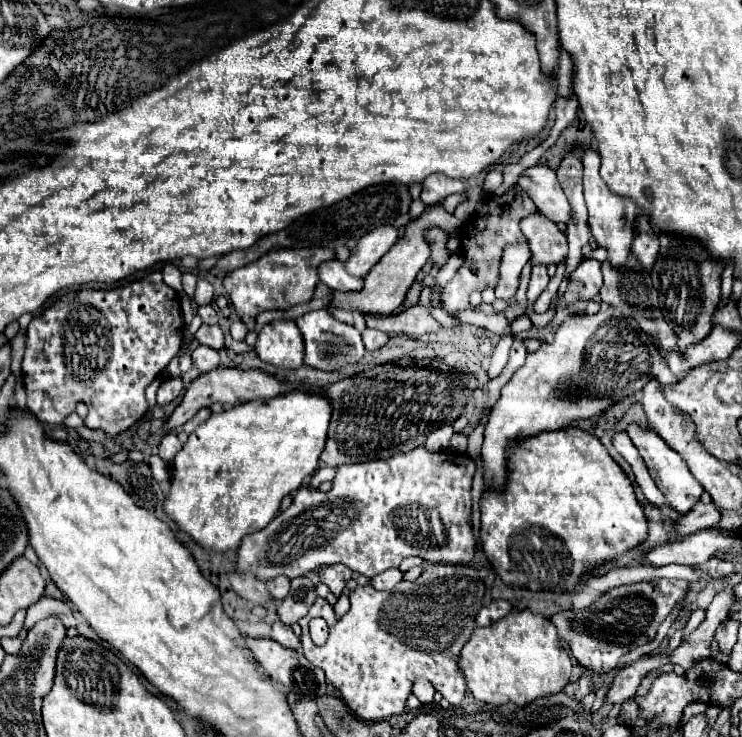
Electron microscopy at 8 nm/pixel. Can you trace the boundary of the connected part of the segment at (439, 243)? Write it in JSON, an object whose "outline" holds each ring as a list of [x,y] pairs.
{"outline":[[[430,228],[430,230],[426,230],[426,242],[430,246],[432,260],[438,266],[446,264],[446,240],[448,240],[448,234],[442,228]]]}

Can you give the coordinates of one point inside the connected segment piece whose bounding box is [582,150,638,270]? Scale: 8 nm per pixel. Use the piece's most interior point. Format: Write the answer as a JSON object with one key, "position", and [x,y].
{"position":[611,219]}

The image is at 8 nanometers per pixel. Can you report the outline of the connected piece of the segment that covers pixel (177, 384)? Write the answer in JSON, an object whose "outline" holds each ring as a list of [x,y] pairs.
{"outline":[[[168,378],[160,384],[158,388],[158,396],[156,396],[156,404],[158,406],[166,406],[170,404],[174,398],[178,398],[182,392],[182,378]]]}

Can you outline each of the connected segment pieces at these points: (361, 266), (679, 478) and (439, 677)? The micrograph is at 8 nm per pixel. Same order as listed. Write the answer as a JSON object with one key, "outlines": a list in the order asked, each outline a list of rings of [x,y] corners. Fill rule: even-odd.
{"outlines":[[[[380,226],[370,234],[362,236],[356,248],[352,250],[350,258],[344,262],[346,272],[356,278],[364,278],[368,270],[390,250],[396,238],[398,238],[398,230],[394,226]]],[[[630,424],[628,426],[628,436],[632,438],[634,446],[638,448],[640,456],[644,458],[648,470],[650,470],[650,476],[654,478],[656,486],[660,488],[660,492],[666,496],[668,504],[678,512],[678,514],[688,514],[688,510],[692,510],[692,506],[696,502],[700,502],[700,496],[702,496],[702,484],[692,476],[692,472],[688,470],[686,462],[680,458],[680,454],[676,454],[656,432],[650,432],[646,428],[640,428],[636,424]]],[[[426,564],[422,576],[416,582],[398,582],[390,592],[378,592],[374,586],[356,586],[350,592],[350,610],[344,616],[336,616],[334,606],[328,604],[326,598],[318,598],[310,612],[298,622],[302,626],[302,648],[304,656],[318,668],[324,670],[326,680],[340,690],[342,698],[350,706],[350,710],[362,720],[386,720],[390,716],[402,714],[406,710],[406,700],[410,696],[412,684],[416,678],[424,676],[432,682],[436,692],[440,692],[452,706],[460,706],[466,694],[466,680],[462,678],[462,670],[458,666],[458,654],[462,646],[470,640],[476,628],[476,614],[482,608],[484,598],[484,582],[478,576],[478,570],[466,564]],[[322,616],[328,622],[330,636],[324,646],[316,646],[308,634],[310,618]],[[410,646],[414,646],[414,680],[390,680],[390,666],[394,666],[394,658],[398,664],[398,656],[410,654]]]]}

